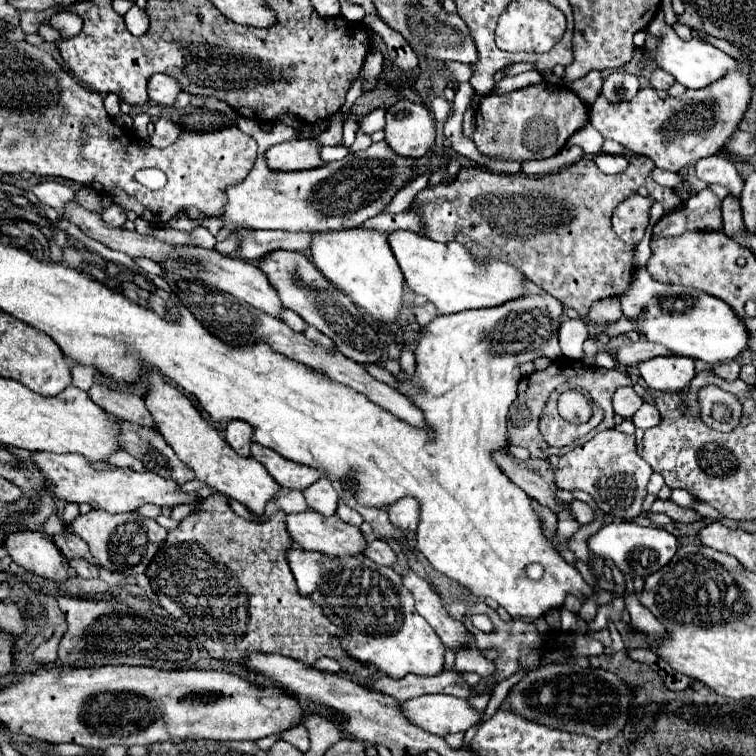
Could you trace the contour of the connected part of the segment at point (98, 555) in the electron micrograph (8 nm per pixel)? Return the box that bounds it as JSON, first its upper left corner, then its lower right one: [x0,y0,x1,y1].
[69,510,167,576]

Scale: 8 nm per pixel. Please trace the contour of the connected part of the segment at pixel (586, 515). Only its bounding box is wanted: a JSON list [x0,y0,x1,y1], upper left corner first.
[569,500,593,524]

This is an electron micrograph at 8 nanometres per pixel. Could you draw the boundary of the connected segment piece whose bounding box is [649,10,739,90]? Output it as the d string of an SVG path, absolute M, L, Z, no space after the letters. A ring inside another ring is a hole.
M659 10L659 12L655 14L655 18L651 20L651 24L649 24L649 34L661 38L661 44L659 44L657 50L653 52L653 60L657 62L659 68L663 68L665 72L673 74L675 80L677 80L679 84L683 84L685 88L701 90L701 88L717 82L719 78L723 78L727 72L739 68L739 64L737 64L735 58L731 58L729 54L725 54L725 52L717 50L715 46L703 42L701 38L691 38L691 40L687 40L687 42L679 40L679 38L675 36L673 28L665 24L661 10Z

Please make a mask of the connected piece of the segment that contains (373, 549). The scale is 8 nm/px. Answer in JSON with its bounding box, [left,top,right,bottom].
[363,540,397,566]

